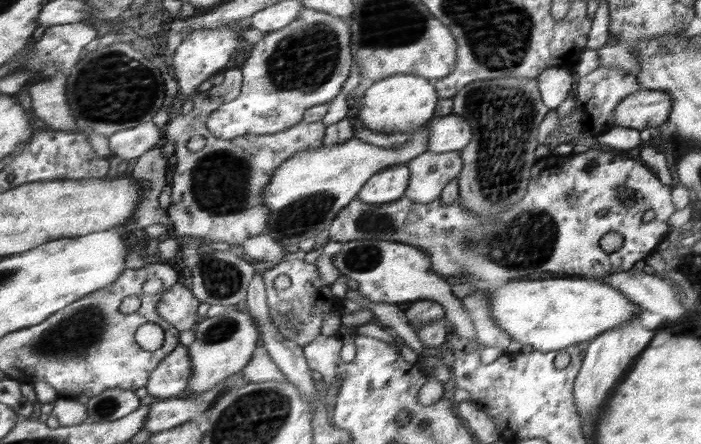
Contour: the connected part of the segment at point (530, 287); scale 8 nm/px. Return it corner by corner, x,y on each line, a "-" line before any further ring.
550,278
550,280
524,280
506,283
491,290
489,298
491,317
496,326
507,332
513,340
521,345
532,346
536,351
564,351
572,345
591,341
599,334
619,324
640,317
642,308
632,302
626,294
598,281
588,278

